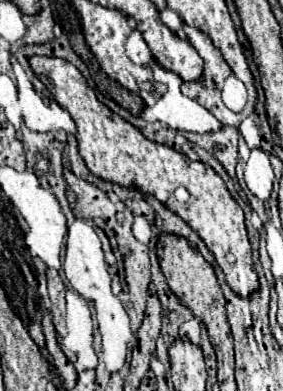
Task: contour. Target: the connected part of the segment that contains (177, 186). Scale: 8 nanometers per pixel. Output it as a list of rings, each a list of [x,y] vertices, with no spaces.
[[[33,55],[29,63],[35,75],[51,91],[55,101],[65,111],[69,111],[71,119],[75,121],[79,155],[85,159],[93,175],[127,189],[149,193],[159,199],[205,241],[235,295],[249,297],[259,291],[259,277],[251,259],[251,247],[243,223],[243,209],[235,203],[223,179],[211,167],[203,165],[201,161],[191,161],[175,149],[149,141],[131,123],[123,121],[119,115],[115,117],[103,103],[99,103],[93,89],[85,83],[81,71],[65,59]]]

